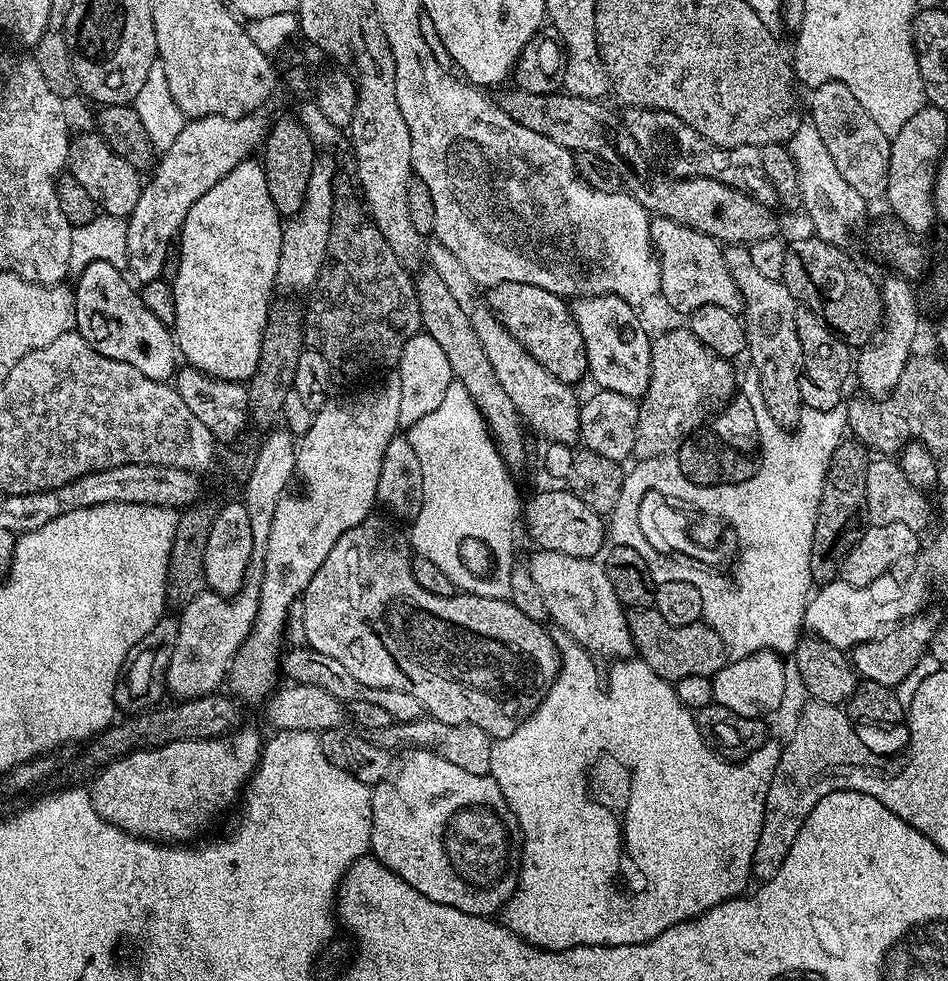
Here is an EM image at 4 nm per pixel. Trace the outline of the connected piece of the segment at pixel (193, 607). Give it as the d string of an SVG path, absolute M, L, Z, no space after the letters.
M249 571L244 578L244 585L233 596L219 596L217 592L205 590L185 608L179 609L178 638L174 642L174 654L170 657L170 666L166 670L166 688L171 695L173 692L180 700L195 700L213 695L223 680L225 683L232 659L256 621L260 578L259 571Z

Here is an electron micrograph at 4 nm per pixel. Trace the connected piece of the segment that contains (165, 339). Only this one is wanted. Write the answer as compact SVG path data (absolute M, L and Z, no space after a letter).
M90 262L90 266L78 273L74 284L75 331L80 332L82 338L86 338L86 342L98 350L98 354L106 354L106 358L134 366L134 370L142 370L146 378L171 381L178 371L178 349L173 329L158 322L158 318L146 310L139 291L130 283L129 277L120 271L117 265L110 262Z

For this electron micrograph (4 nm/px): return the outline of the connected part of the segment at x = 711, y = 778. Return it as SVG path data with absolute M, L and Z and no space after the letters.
M562 631L555 633L556 649L560 651L560 673L556 676L555 682L550 686L550 690L546 694L546 698L541 702L532 714L526 717L522 723L514 730L514 734L510 734L510 738L502 738L495 741L490 750L490 775L493 780L498 782L498 786L502 790L502 794L506 798L506 802L510 806L510 810L518 818L518 826L522 837L522 847L520 850L520 883L511 900L507 900L502 909L502 923L514 934L518 934L528 944L533 944L535 948L542 948L546 952L561 952L567 948L577 948L578 946L630 946L631 944L645 944L654 938L658 938L658 934L662 934L666 930L670 930L675 924L680 924L684 920L691 920L697 916L703 916L709 908L715 904L722 903L723 900L733 899L745 891L748 880L752 876L752 859L754 858L754 850L758 846L758 838L762 830L762 822L764 821L764 811L766 810L766 794L770 790L770 778L766 776L752 776L756 770L768 770L768 768L776 768L780 761L780 753L782 751L781 741L776 738L769 738L761 748L754 750L754 754L750 754L745 760L736 762L736 776L744 776L744 784L728 784L728 768L720 768L720 764L724 761L724 757L717 756L707 744L700 738L700 731L696 725L696 717L693 709L685 707L675 687L669 681L663 680L658 674L654 674L654 670L650 670L650 666L646 666L646 662L639 658L625 658L615 661L611 665L612 668L608 672L608 688L600 685L600 676L596 673L594 657L587 648L577 642L572 636L567 636Z

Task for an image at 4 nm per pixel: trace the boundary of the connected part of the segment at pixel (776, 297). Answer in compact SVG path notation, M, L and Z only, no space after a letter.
M730 244L723 249L724 261L740 291L746 356L756 367L758 387L766 402L766 410L781 426L794 426L802 411L800 373L803 369L802 342L798 342L796 309L798 301L792 297L783 279L766 278L750 262L750 254L743 244Z

